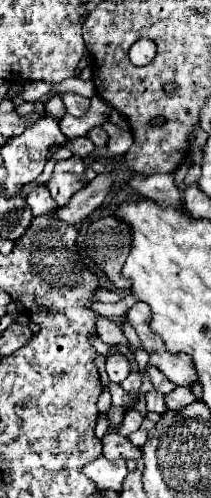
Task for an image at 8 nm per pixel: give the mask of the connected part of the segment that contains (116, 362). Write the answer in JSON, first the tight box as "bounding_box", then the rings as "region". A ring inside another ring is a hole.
{"bounding_box":[106,353,130,384],"region":[[[116,353],[106,359],[106,373],[108,373],[110,381],[121,384],[126,379],[127,372],[130,372],[130,364],[122,353]]]}

